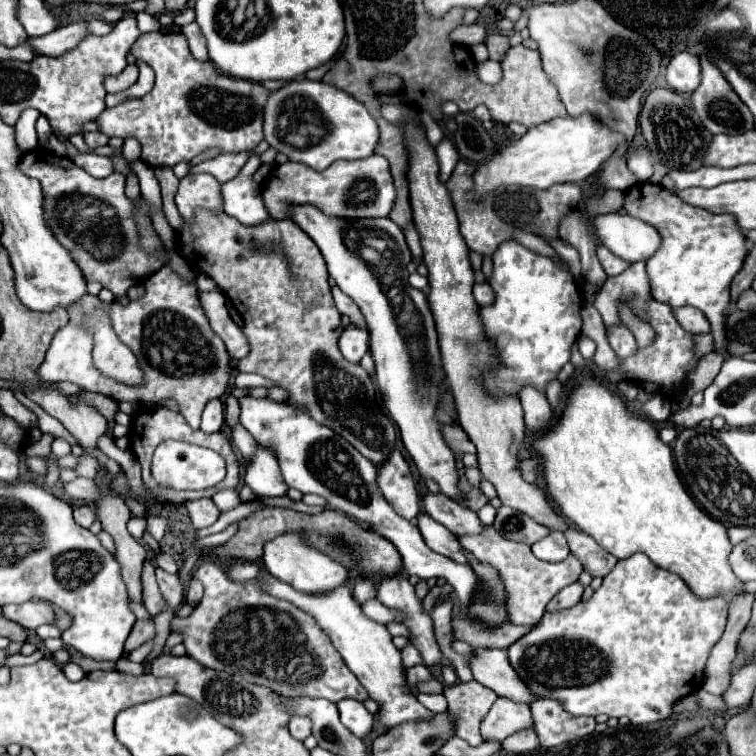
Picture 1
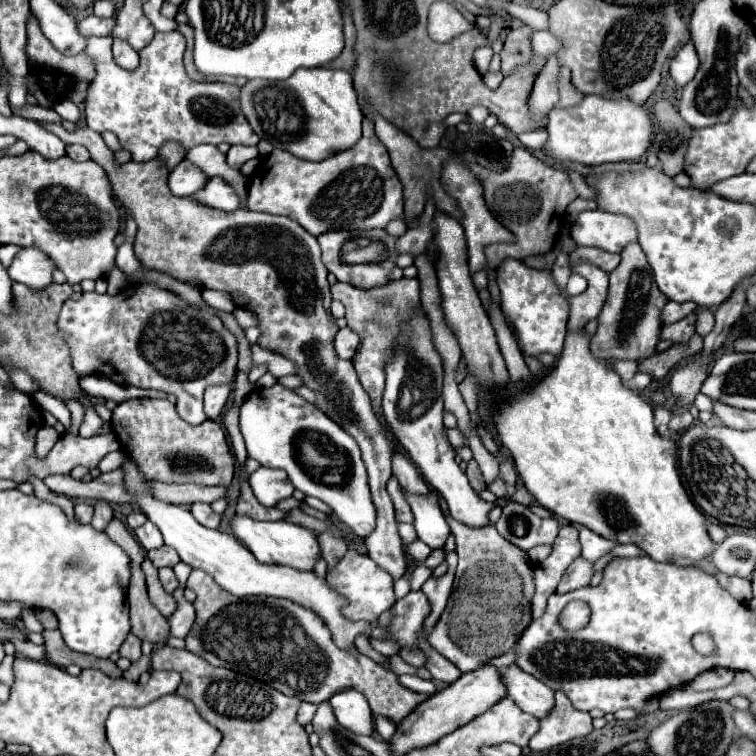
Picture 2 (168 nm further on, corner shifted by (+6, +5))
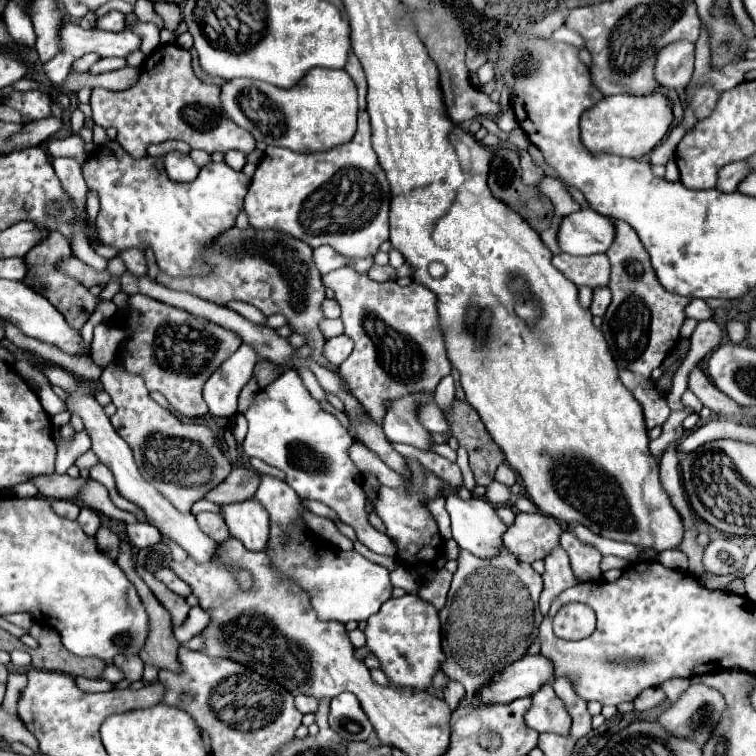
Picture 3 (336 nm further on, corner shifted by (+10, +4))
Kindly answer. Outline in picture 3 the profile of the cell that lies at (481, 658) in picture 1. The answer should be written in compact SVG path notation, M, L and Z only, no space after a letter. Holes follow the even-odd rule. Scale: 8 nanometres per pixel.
M550 683L540 687L540 691L532 695L532 707L526 711L524 721L528 723L528 727L536 729L538 733L552 731L558 735L566 735L572 723L570 715L566 713L562 701L552 691Z

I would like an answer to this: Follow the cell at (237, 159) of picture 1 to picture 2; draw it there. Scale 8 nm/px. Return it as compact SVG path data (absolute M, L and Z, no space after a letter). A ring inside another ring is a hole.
M232 146L228 150L228 164L232 168L240 168L244 162L248 162L250 158L258 156L258 148L250 148L250 146Z

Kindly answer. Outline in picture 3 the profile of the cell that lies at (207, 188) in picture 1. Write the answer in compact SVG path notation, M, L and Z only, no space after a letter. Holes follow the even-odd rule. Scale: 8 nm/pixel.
M172 151L162 161L164 161L164 167L166 167L168 177L174 183L188 183L188 181L194 181L198 177L200 167L194 161L190 161L190 155Z

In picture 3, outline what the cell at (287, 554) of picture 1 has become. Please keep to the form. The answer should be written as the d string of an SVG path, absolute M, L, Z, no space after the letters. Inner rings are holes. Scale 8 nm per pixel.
M240 501L222 507L222 517L230 529L230 535L248 551L266 551L270 539L270 519L266 509L256 501Z

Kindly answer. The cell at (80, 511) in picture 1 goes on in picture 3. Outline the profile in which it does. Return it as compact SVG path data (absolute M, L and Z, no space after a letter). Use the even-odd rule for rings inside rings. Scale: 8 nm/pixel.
M82 507L76 521L80 523L80 527L84 529L86 535L94 535L94 533L98 531L98 527L100 527L100 517L98 517L98 513L96 513L94 509L90 509L90 507Z

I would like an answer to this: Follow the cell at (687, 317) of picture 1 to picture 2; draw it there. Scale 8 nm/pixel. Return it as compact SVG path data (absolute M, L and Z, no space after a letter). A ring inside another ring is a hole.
M698 308L698 320L696 320L696 334L700 334L702 338L714 328L714 314L706 308Z

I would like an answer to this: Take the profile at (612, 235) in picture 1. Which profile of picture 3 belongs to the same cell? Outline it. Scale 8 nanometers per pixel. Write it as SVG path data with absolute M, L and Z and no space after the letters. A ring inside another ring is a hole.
M580 209L560 221L558 243L568 255L594 255L606 253L614 243L616 227L610 217L594 209Z

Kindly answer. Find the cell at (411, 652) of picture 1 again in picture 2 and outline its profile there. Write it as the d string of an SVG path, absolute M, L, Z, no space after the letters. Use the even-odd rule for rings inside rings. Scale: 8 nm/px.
M372 638L372 640L370 640L370 646L372 646L376 652L384 654L384 656L398 654L398 644L392 642L392 640L376 640L376 638Z

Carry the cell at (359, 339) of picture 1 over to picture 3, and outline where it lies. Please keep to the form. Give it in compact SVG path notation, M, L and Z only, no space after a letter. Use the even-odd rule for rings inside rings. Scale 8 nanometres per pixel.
M338 335L338 337L332 337L332 339L326 341L324 355L330 363L340 365L342 361L346 361L346 357L352 353L352 349L354 349L352 339L348 339L346 335Z

